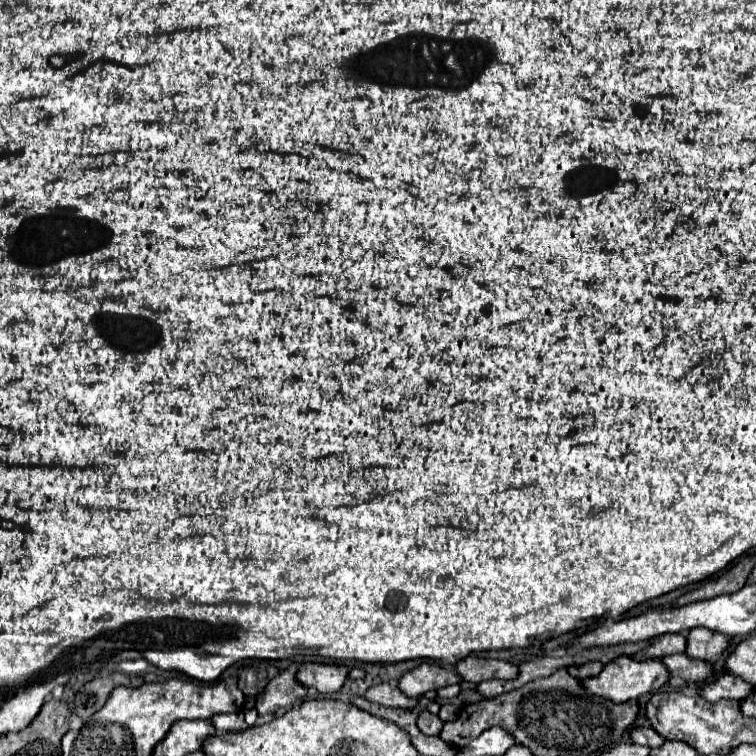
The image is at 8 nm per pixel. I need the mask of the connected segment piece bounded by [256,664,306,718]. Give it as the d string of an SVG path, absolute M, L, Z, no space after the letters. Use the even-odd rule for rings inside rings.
M290 664L266 684L262 694L256 696L256 712L262 718L268 712L276 712L278 708L294 706L294 702L302 698L306 698L306 688L296 682L296 664Z

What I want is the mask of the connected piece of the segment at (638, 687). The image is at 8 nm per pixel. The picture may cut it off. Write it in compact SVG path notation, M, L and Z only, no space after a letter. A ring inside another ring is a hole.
M618 658L616 662L610 662L604 666L604 670L596 678L584 680L584 688L590 694L610 698L612 702L628 702L632 698L640 698L650 692L660 692L668 684L668 668L662 664L662 660L634 660L634 658Z

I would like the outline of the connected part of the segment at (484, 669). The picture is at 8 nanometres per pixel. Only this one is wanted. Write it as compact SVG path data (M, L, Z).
M468 656L458 662L458 674L466 682L480 684L484 680L502 678L502 680L514 680L518 676L518 666L504 662L504 660L492 660L492 658L476 658Z

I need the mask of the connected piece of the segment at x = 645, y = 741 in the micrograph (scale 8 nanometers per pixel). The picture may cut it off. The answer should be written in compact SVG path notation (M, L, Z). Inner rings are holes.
M642 726L642 728L632 728L630 730L630 738L640 744L640 746L650 746L650 748L658 748L666 742L664 736L660 736L652 726Z

